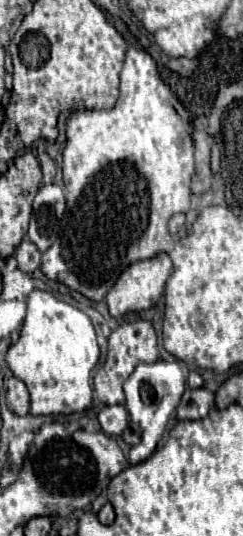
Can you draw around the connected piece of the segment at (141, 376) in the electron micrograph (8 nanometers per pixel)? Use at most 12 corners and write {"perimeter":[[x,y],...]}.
{"perimeter":[[141,363],[125,381],[125,407],[141,425],[129,463],[156,450],[181,401],[179,363]]}

